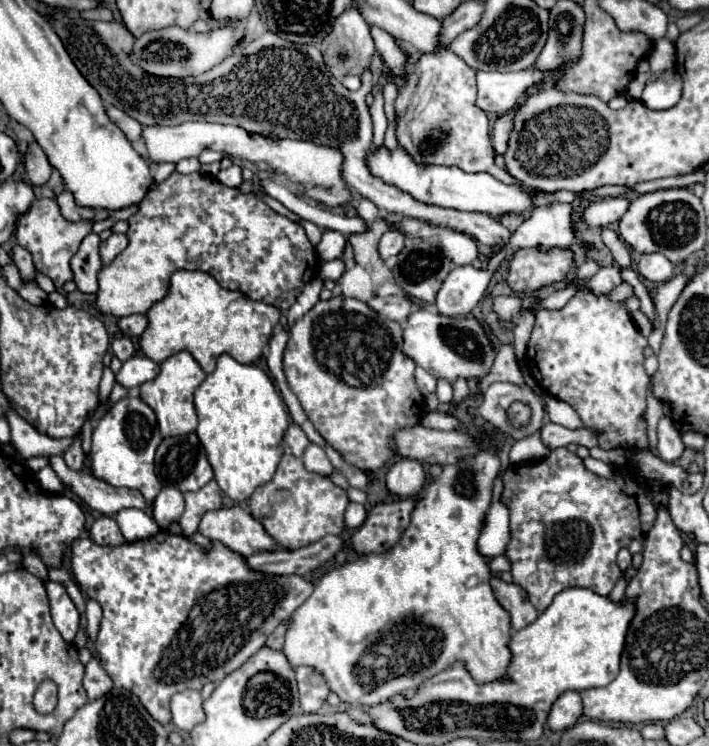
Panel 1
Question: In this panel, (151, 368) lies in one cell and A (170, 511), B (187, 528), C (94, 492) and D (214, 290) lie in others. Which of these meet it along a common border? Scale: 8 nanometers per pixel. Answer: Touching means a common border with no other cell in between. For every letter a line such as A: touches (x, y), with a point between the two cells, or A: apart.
A: apart
B: apart
C: apart
D: touches (149, 358)

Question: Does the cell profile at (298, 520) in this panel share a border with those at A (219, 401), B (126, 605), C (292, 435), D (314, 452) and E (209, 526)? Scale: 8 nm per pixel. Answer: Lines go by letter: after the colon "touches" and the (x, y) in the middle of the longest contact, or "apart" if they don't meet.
A: touches (266, 482)
B: apart
C: touches (292, 455)
D: touches (310, 470)
E: touches (263, 527)

